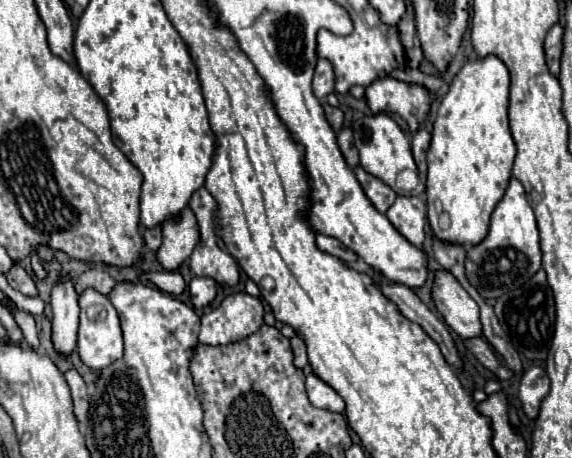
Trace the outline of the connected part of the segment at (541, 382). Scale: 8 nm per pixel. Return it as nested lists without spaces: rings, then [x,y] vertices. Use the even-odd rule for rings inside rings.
[[[532,366],[530,370],[524,372],[522,380],[520,380],[520,392],[518,398],[522,402],[524,414],[534,420],[538,418],[540,412],[540,402],[544,400],[544,396],[550,392],[550,380],[548,374],[544,372],[544,368],[540,366]]]

